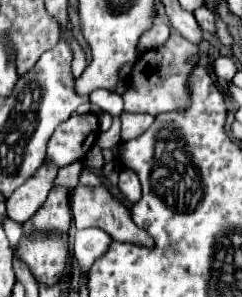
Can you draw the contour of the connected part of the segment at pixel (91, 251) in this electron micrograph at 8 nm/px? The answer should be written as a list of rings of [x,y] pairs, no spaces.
[[[80,229],[74,233],[74,257],[78,261],[78,273],[88,277],[92,263],[104,255],[114,239],[102,229]]]

